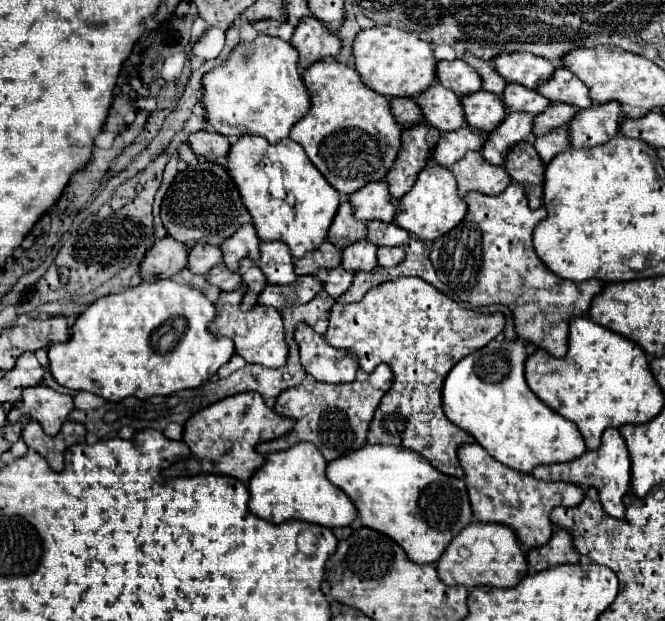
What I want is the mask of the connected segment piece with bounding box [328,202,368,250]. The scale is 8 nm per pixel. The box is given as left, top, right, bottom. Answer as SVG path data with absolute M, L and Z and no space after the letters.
M348 202L340 204L336 216L334 216L334 222L328 230L328 240L334 242L334 246L338 246L340 250L344 250L346 246L358 242L358 240L364 240L366 238L366 224L356 220L354 218L354 210Z

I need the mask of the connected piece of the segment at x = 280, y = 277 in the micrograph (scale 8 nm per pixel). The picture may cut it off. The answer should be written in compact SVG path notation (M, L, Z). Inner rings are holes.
M262 242L258 266L264 272L268 284L290 284L296 280L294 262L284 242Z

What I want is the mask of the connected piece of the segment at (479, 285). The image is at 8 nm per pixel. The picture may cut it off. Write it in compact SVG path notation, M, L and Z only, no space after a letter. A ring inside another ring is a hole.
M512 182L498 196L468 192L464 202L468 204L464 220L432 244L430 260L438 278L472 306L508 306L518 338L544 348L556 358L566 356L568 320L588 312L592 298L602 290L602 282L562 280L540 262L532 248L532 232L546 218L546 208L530 210L524 188L518 182Z

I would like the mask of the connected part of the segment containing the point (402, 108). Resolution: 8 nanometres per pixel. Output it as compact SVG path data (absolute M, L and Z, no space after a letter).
M392 98L390 100L390 110L392 110L392 116L396 118L396 122L402 128L410 128L410 126L416 126L416 124L424 122L422 112L412 98Z

